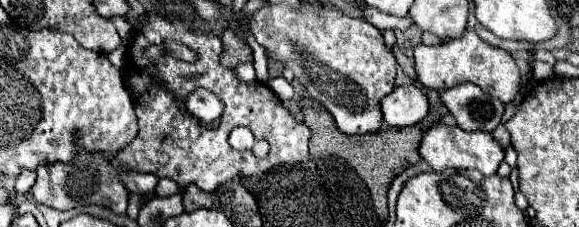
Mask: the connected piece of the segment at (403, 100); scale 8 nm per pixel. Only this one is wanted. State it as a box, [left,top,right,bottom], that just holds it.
[380,83,428,127]

